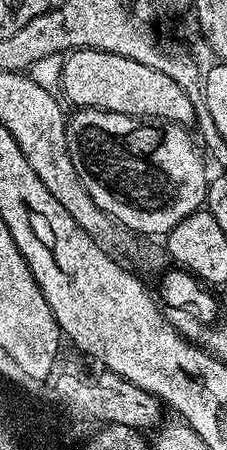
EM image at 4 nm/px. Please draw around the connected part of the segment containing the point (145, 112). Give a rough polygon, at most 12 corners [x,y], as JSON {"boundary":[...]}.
{"boundary":[[73,50],[60,91],[76,109],[191,124],[173,78],[110,52]]}

